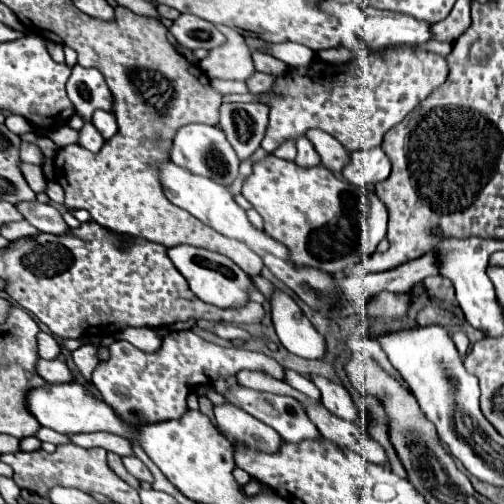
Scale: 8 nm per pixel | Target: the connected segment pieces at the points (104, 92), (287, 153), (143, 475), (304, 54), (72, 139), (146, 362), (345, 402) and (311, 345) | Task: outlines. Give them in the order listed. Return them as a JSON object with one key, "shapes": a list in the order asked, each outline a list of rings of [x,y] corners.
{"shapes":[[[[76,65],[66,87],[74,109],[84,121],[90,121],[96,109],[112,111],[112,93],[98,69],[84,69]]],[[[284,141],[284,145],[280,145],[274,151],[274,155],[284,159],[284,161],[294,161],[294,157],[296,157],[296,141]]],[[[132,455],[132,457],[124,457],[122,461],[124,461],[128,473],[132,473],[138,481],[148,481],[148,483],[152,483],[154,477],[152,477],[152,473],[148,471],[148,467],[146,467],[140,459],[136,459],[136,457]]],[[[268,43],[266,53],[284,61],[288,67],[304,67],[314,57],[314,53],[308,47],[298,43]]],[[[60,129],[60,131],[52,131],[50,135],[48,135],[58,147],[66,147],[66,145],[70,145],[70,143],[76,143],[76,137],[78,137],[78,131],[74,131],[74,129]]],[[[172,331],[164,337],[162,347],[156,353],[144,353],[140,349],[136,349],[134,345],[128,345],[126,341],[114,341],[110,345],[110,359],[106,363],[98,363],[98,367],[92,371],[92,383],[96,385],[96,389],[100,391],[104,403],[108,407],[112,407],[112,411],[132,429],[138,429],[142,425],[150,425],[150,423],[160,423],[160,421],[170,421],[170,419],[180,419],[188,407],[186,407],[186,397],[190,391],[190,383],[188,381],[206,381],[210,383],[210,379],[206,377],[206,373],[214,373],[218,377],[230,377],[236,375],[242,369],[250,369],[250,371],[264,371],[268,375],[272,375],[274,379],[284,379],[284,367],[280,363],[276,363],[272,357],[264,355],[264,353],[256,353],[256,351],[248,351],[248,349],[236,349],[236,347],[218,347],[212,345],[208,341],[204,341],[202,337],[198,337],[194,331]]],[[[310,375],[310,381],[320,389],[320,393],[322,393],[320,401],[330,413],[358,425],[358,421],[360,421],[358,407],[352,401],[350,393],[340,383],[334,383],[334,381],[330,381],[326,377],[320,377],[320,375]]],[[[274,291],[270,297],[270,315],[280,343],[294,355],[304,359],[324,357],[326,341],[306,319],[296,301],[284,291]]]]}

